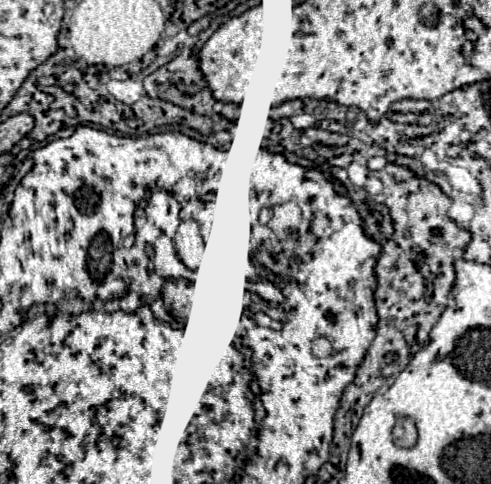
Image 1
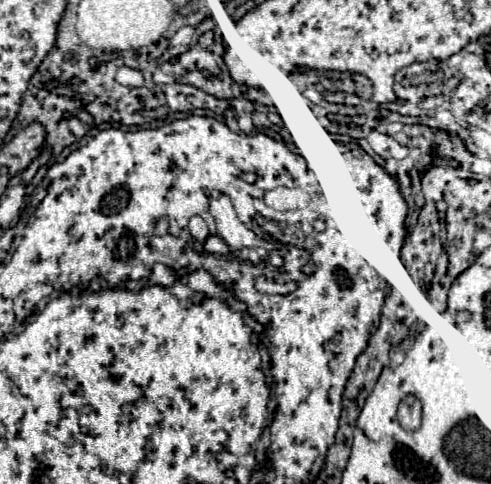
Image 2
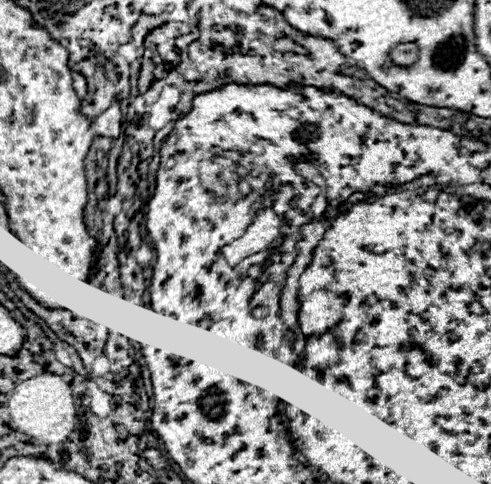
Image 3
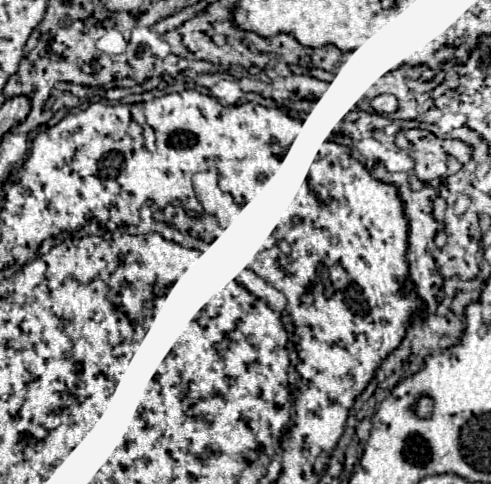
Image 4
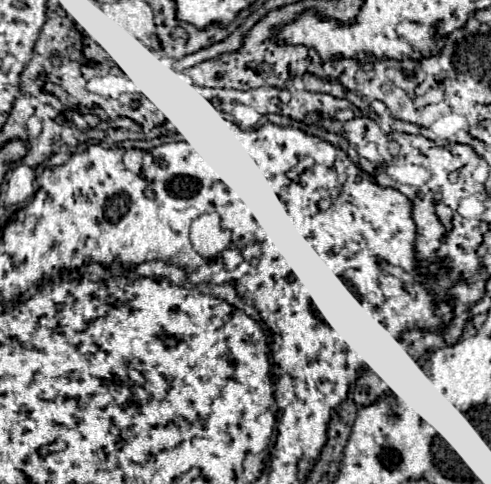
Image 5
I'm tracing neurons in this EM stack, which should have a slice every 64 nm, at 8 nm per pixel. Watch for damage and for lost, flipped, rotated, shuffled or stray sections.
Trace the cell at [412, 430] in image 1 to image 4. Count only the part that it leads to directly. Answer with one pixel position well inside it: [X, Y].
[424, 408]

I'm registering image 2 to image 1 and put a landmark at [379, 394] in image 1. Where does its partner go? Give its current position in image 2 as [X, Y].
[387, 366]

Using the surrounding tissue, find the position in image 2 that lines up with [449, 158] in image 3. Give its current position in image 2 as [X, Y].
[304, 440]

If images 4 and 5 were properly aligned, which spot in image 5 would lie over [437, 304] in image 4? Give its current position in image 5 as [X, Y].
[433, 296]

